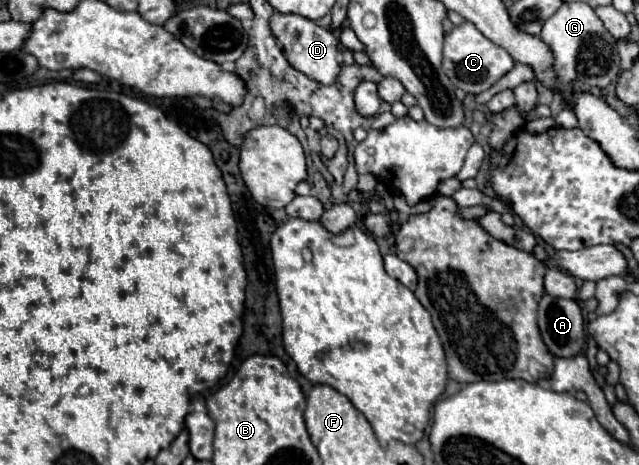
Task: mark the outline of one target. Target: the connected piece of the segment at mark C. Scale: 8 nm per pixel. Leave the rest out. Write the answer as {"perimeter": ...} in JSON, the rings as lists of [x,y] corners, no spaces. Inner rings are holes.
{"perimeter":[[[465,22],[461,26],[455,26],[445,36],[445,74],[453,82],[455,88],[461,88],[469,94],[481,94],[483,90],[491,88],[499,78],[503,78],[507,72],[513,70],[515,62],[513,58],[499,46],[495,46],[491,40],[487,40],[471,22]]]}

